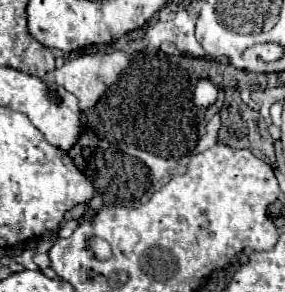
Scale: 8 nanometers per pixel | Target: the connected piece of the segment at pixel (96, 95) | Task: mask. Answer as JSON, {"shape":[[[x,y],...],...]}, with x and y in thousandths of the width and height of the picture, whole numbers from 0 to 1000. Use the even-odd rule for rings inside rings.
{"shape":[[[400,175],[400,182],[323,182],[323,188],[281,188],[267,202],[232,209],[218,229],[196,229],[189,243],[175,243],[154,277],[168,284],[204,284],[218,291],[232,312],[260,318],[281,346],[281,380],[302,380],[316,366],[337,360],[337,346],[372,318],[372,305],[414,271],[421,243],[449,229],[449,195],[428,175]]]}

